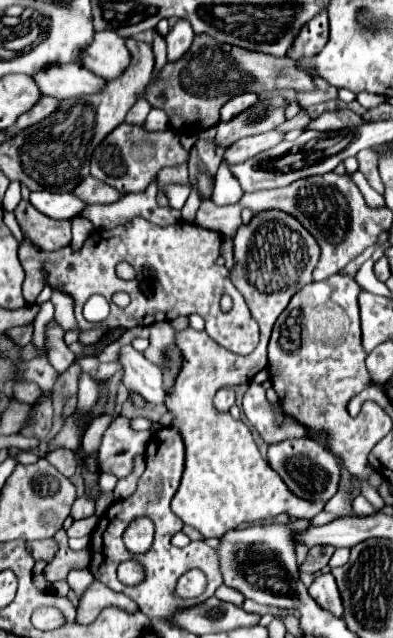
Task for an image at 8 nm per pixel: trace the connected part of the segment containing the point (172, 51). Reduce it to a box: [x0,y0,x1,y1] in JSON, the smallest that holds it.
[167,20,195,60]

